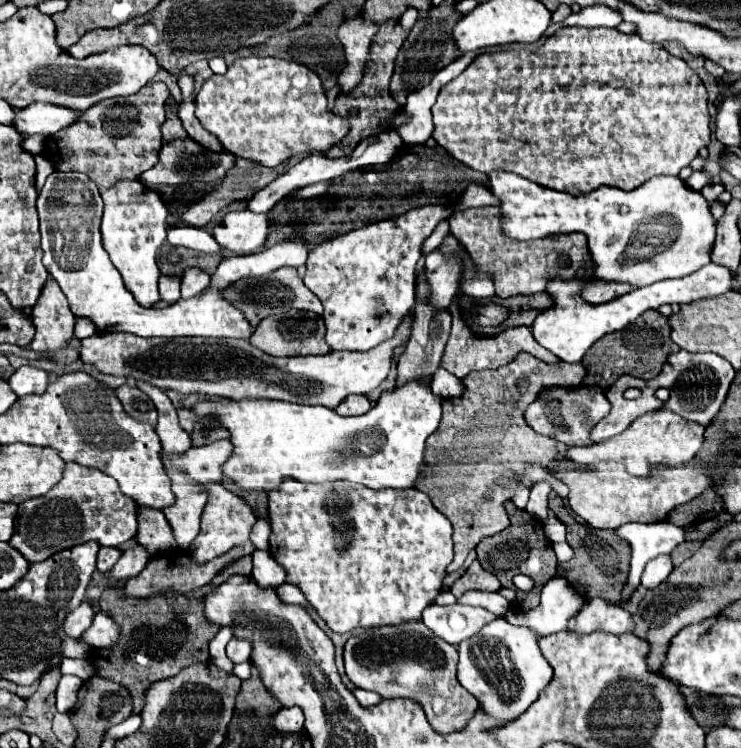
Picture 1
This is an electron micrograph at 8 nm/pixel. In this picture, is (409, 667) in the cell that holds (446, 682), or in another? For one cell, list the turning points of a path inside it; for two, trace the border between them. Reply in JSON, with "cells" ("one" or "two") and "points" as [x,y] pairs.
{"cells":"one","points":[[428,678]]}

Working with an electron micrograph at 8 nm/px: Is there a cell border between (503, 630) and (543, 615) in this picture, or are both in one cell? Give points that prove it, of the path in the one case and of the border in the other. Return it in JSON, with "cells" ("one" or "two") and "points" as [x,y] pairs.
{"cells":"two","points":[[510,622],[512,624],[515,624],[516,626],[534,629],[537,632],[537,635],[540,636]]}

